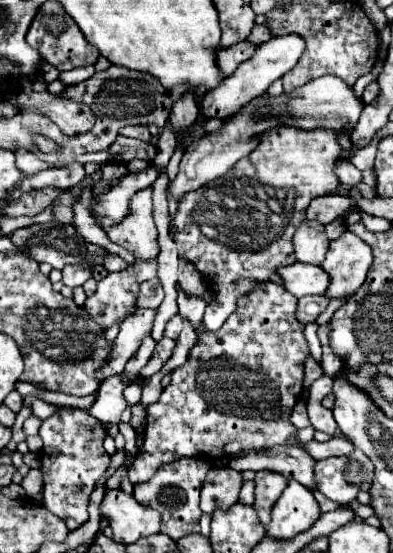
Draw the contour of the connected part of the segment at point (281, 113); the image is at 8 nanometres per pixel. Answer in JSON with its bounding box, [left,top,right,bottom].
[168,76,362,202]

